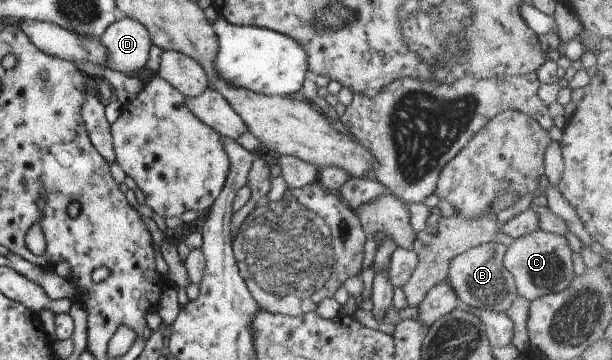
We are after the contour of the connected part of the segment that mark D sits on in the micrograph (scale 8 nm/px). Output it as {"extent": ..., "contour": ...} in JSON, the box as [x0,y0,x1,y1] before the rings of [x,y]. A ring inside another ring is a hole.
{"extent":[98,16,151,75],"contour":[[[119,16],[98,37],[107,51],[105,67],[123,75],[135,73],[145,66],[151,39],[145,27],[135,19]]]}

